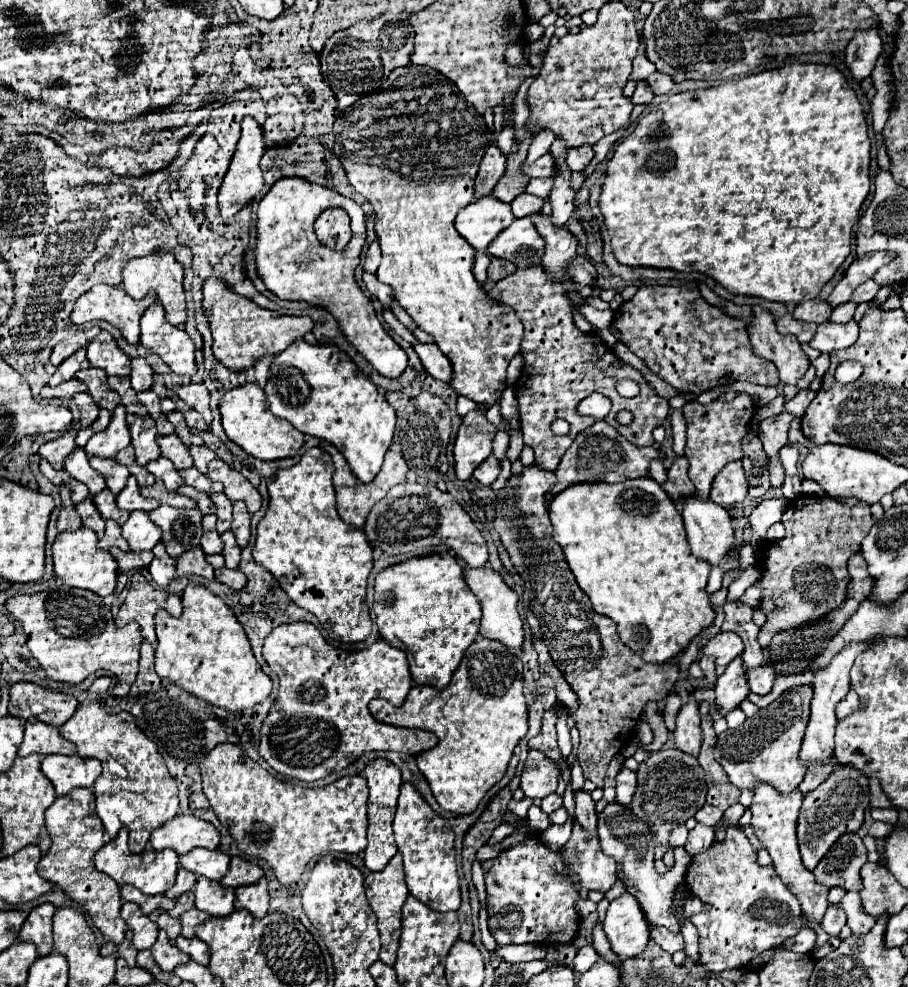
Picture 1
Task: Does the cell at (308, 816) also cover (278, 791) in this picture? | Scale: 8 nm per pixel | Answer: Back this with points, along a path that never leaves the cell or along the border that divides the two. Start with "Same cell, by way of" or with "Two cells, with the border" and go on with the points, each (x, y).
Same cell, by way of (294, 814), (285, 795)

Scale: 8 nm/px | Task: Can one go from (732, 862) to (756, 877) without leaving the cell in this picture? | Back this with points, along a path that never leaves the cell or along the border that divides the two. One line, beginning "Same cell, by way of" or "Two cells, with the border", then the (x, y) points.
Same cell, by way of (740, 864)

